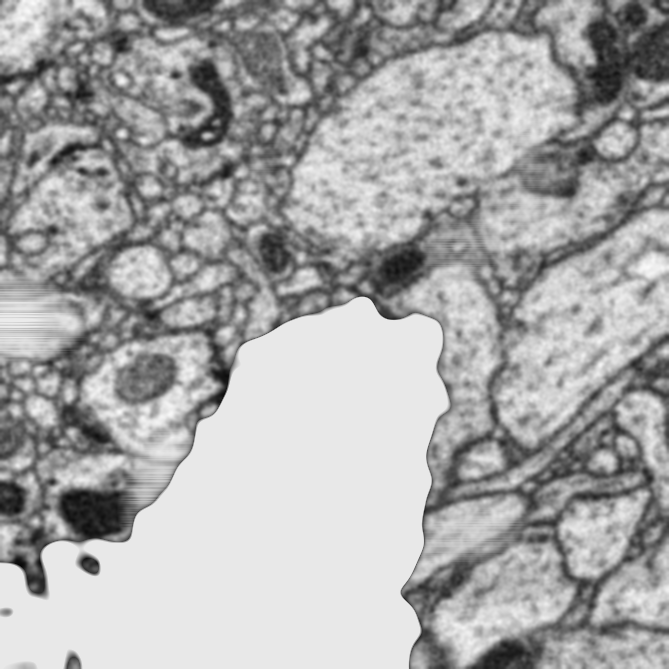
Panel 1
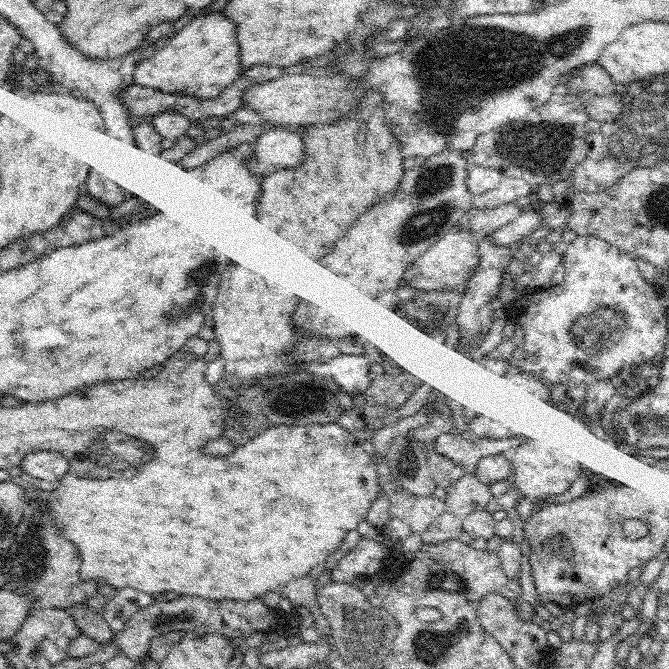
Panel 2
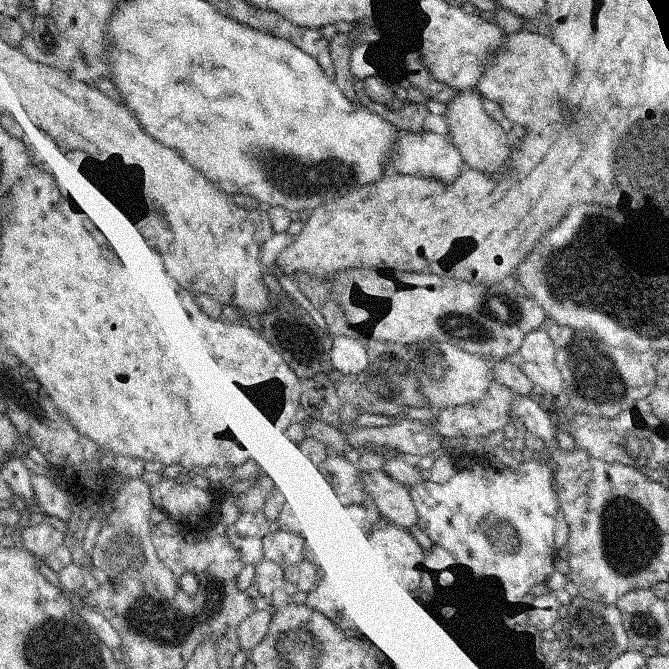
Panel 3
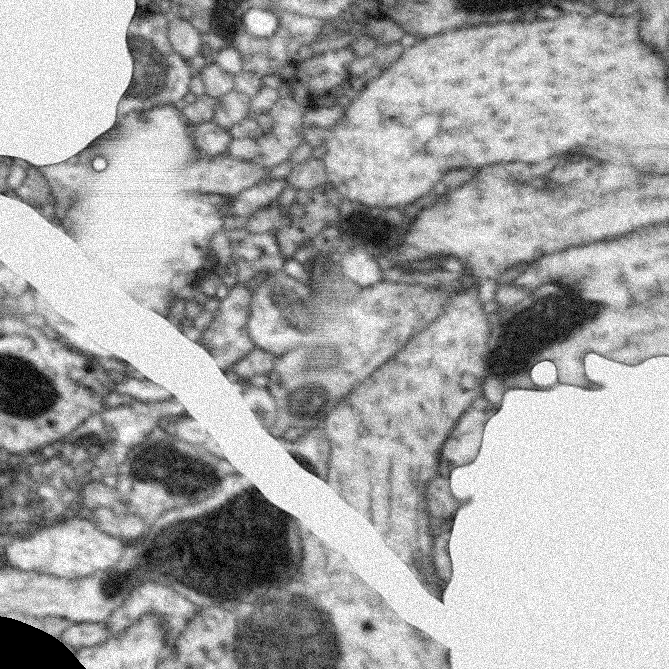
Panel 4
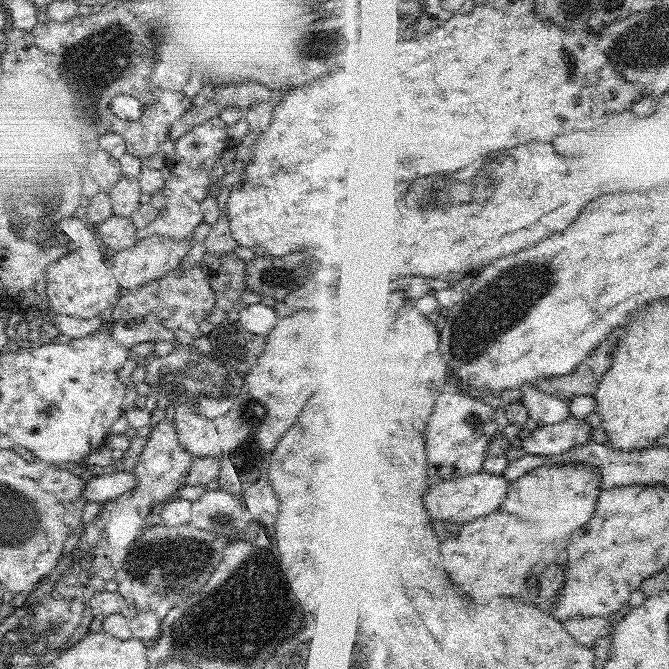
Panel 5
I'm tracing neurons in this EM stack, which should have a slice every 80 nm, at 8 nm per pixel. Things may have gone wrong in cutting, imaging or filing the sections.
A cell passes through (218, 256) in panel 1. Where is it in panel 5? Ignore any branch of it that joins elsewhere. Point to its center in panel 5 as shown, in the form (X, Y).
(126, 197)

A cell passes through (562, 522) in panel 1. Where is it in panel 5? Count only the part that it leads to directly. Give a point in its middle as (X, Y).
(561, 499)

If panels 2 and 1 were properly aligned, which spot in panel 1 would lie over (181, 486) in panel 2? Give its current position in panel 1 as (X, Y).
(481, 154)

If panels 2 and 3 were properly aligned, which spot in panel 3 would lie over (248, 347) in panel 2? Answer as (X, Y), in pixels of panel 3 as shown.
(303, 263)

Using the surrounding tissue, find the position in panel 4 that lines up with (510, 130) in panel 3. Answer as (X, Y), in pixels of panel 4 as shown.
(430, 523)

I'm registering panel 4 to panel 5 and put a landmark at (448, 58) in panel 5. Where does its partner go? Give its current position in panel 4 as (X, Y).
(554, 51)

